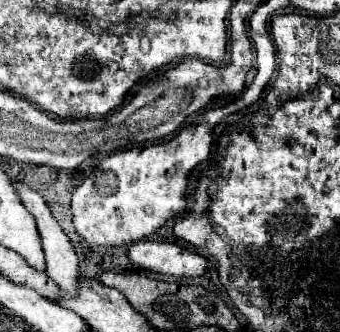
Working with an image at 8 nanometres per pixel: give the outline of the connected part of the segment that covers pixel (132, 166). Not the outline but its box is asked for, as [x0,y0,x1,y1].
[71,123,213,247]

